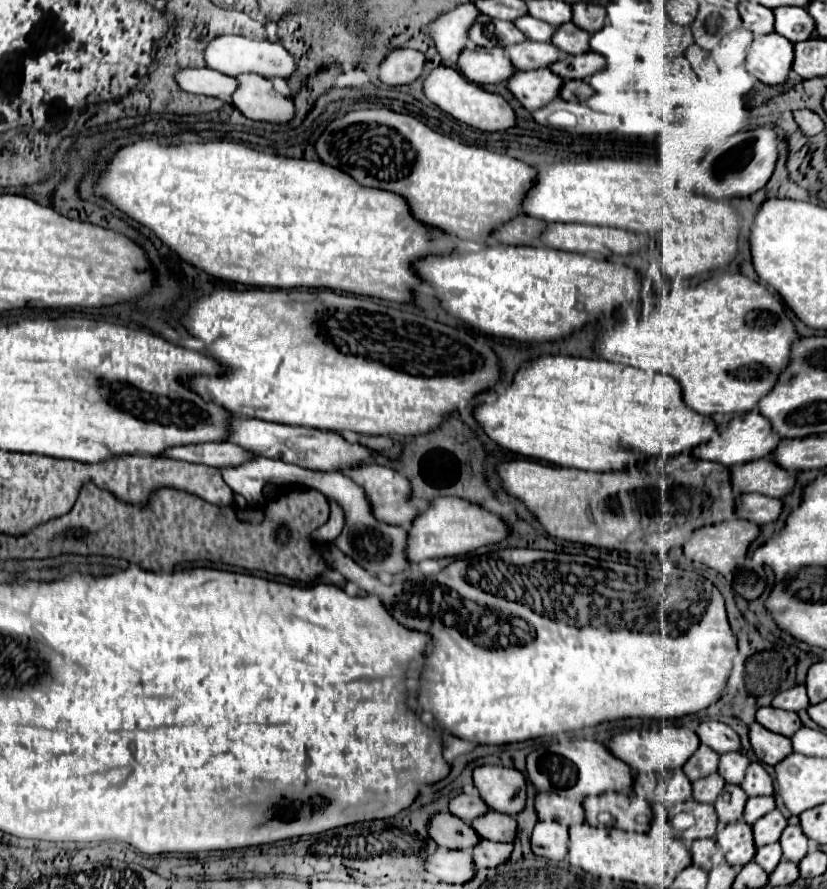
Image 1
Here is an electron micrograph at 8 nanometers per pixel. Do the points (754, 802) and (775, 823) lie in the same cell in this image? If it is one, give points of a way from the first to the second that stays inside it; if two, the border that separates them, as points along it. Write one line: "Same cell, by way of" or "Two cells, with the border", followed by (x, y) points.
Two cells, with the border (752, 826), (759, 819), (761, 819), (761, 817), (764, 817), (765, 815), (767, 815), (767, 813), (771, 813), (771, 811), (774, 811), (777, 808)

